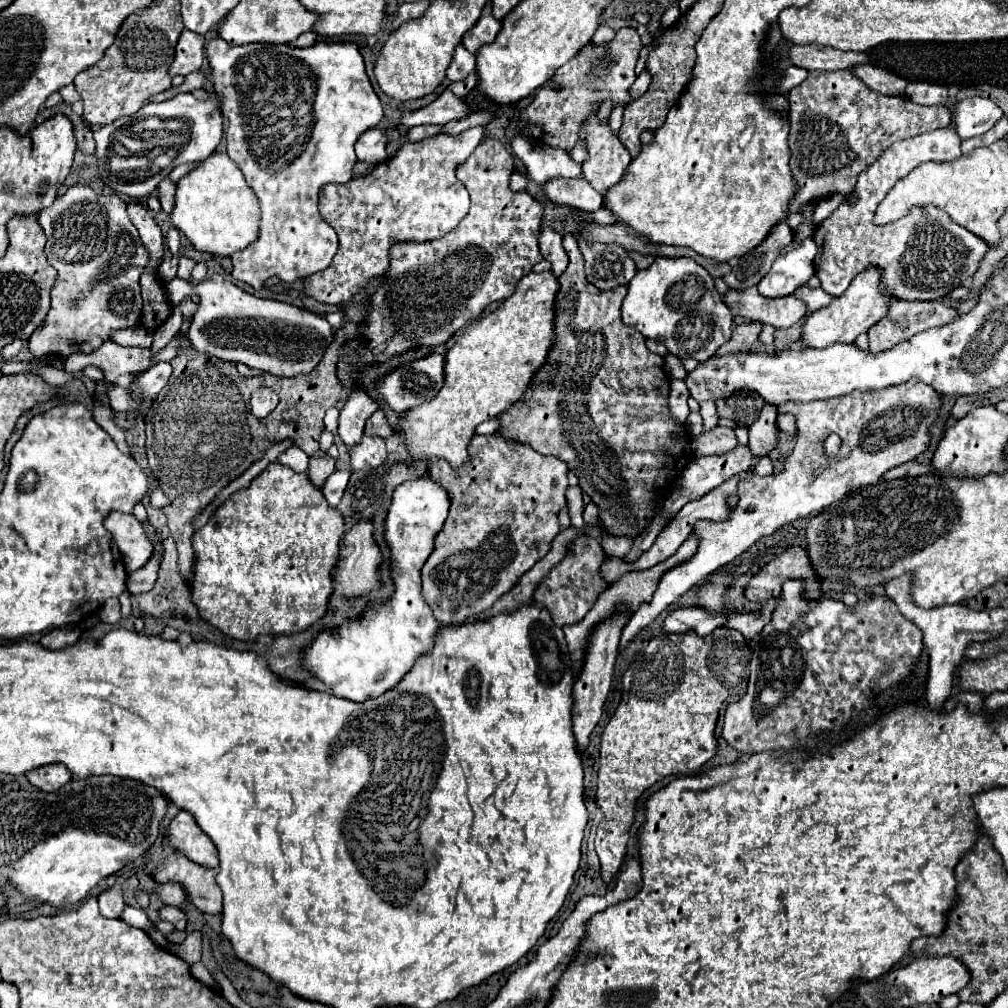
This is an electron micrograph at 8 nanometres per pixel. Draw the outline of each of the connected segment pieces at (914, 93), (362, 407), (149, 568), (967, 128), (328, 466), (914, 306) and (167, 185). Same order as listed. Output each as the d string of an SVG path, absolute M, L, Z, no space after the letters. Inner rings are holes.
M910 83L906 87L906 97L918 105L944 105L948 99L948 89L936 83Z
M354 389L354 391L346 397L344 407L342 407L342 411L340 411L338 435L342 437L342 441L346 443L348 449L362 439L366 419L368 419L374 411L378 411L378 407L380 407L378 401L374 401L372 397L368 397L368 393L364 393L362 389Z
M156 545L156 551L154 551L154 557L148 561L148 565L144 565L142 569L134 571L128 575L128 581L126 581L126 587L130 591L130 595L140 595L140 593L146 593L154 587L156 583L156 577L158 577L158 545Z
M970 97L956 105L956 133L962 139L984 135L1002 117L1002 109L984 97Z
M318 451L314 457L310 457L310 469L308 469L308 477L310 481L316 485L316 487L322 487L324 481L334 473L334 459L324 453L324 451Z
M894 299L888 305L888 313L886 317L882 317L870 331L870 353L882 353L886 349L896 347L898 343L910 339L912 335L916 335L918 331L926 331L932 327L940 327L940 325L948 325L952 321L956 321L958 311L952 305L946 305L944 301L898 301Z
M164 177L164 181L158 185L158 197L162 203L162 209L166 215L172 213L174 209L174 193L176 193L176 181L172 181L170 177Z

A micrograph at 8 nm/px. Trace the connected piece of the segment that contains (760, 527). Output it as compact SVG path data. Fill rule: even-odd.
M910 379L910 381L900 383L900 385L890 385L888 389L856 391L856 393L848 393L848 395L826 399L826 401L778 405L778 413L792 413L796 417L796 433L798 433L796 447L794 447L792 455L786 459L784 469L778 475L770 475L770 477L750 475L748 479L744 479L738 485L740 503L730 513L728 519L718 521L718 523L716 521L698 521L694 525L694 531L700 533L700 545L698 545L696 555L690 561L686 561L684 565L678 565L678 567L670 569L660 579L660 585L658 585L658 589L654 593L654 599L650 603L640 605L640 609L626 623L626 627L622 631L622 639L620 639L620 649L624 649L630 641L634 641L638 637L638 633L648 623L652 623L662 611L666 611L670 607L670 603L674 603L680 595L690 591L700 579L712 575L720 567L724 567L730 561L734 561L738 555L748 551L758 539L762 539L766 535L772 535L774 531L778 531L780 527L784 527L790 521L796 521L796 519L820 513L824 507L832 505L832 501L838 501L840 497L844 497L850 489L872 485L886 471L890 471L890 469L894 469L894 467L898 467L902 463L914 461L918 455L922 455L928 449L928 445L930 445L930 439L932 439L930 437L930 427L934 425L940 407L942 407L942 395L936 393L930 385L924 385L922 381L916 381L916 379ZM830 433L836 433L842 439L840 453L836 457L828 457L824 453L824 439Z

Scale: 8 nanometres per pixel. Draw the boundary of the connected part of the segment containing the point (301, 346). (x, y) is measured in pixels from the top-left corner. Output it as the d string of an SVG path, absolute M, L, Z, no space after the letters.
M218 273L200 285L193 286L176 277L167 282L165 287L167 298L173 306L187 294L200 295L196 309L198 313L192 317L188 339L196 351L230 363L244 363L252 369L260 369L278 377L296 377L300 373L312 371L334 339L332 327L322 315L292 307L288 303L248 295Z

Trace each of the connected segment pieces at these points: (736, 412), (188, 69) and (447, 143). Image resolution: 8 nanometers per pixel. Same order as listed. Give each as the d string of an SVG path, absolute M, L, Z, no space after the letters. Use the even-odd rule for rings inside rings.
M746 393L734 395L730 399L716 403L720 417L728 417L744 427L750 427L758 419L762 407L764 407L764 401L758 395L746 395Z
M184 29L176 45L176 59L170 65L170 77L198 71L204 63L204 43L206 39L202 35Z
M472 127L458 135L442 133L406 143L392 159L376 165L368 175L344 185L326 185L320 193L320 213L338 233L340 247L328 269L304 279L306 293L322 303L346 303L370 279L384 275L392 241L432 241L452 231L470 207L468 191L456 179L454 169L482 137L484 127Z

